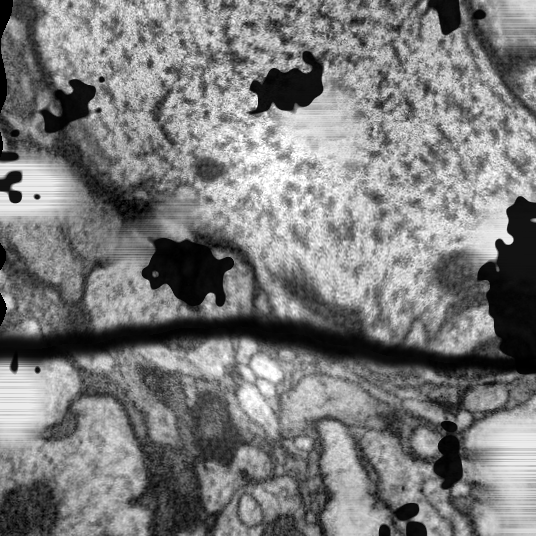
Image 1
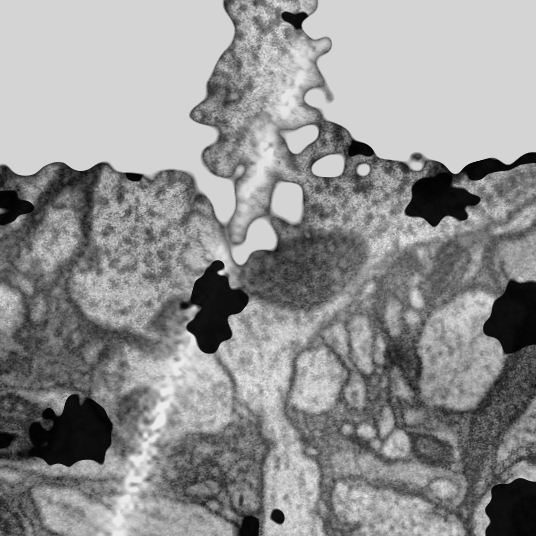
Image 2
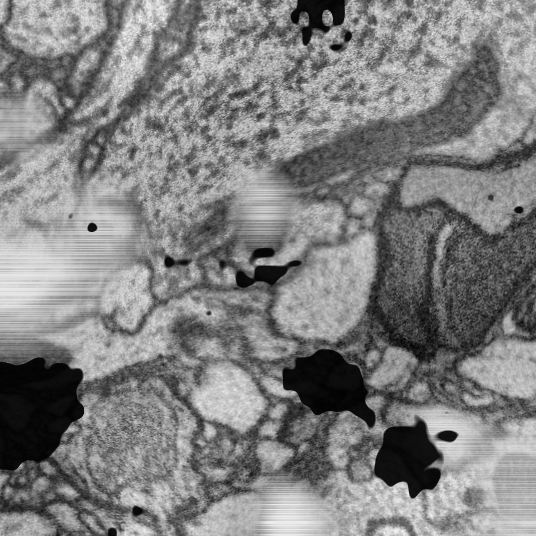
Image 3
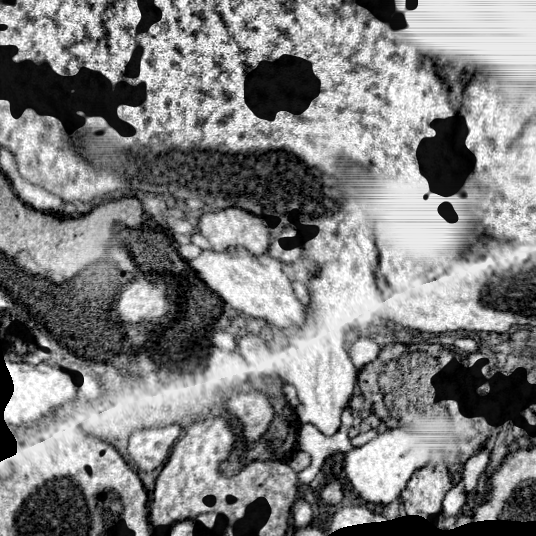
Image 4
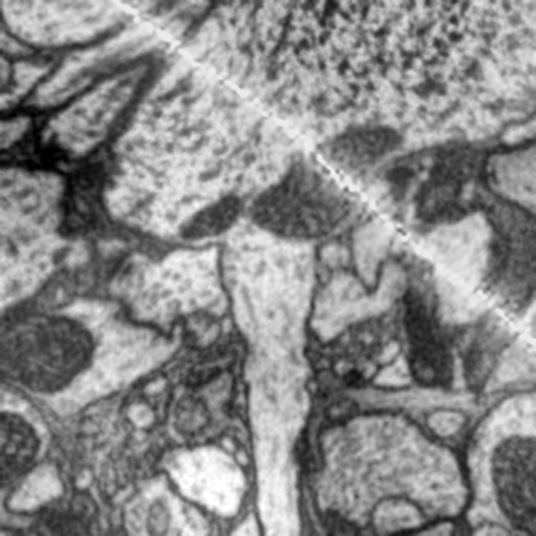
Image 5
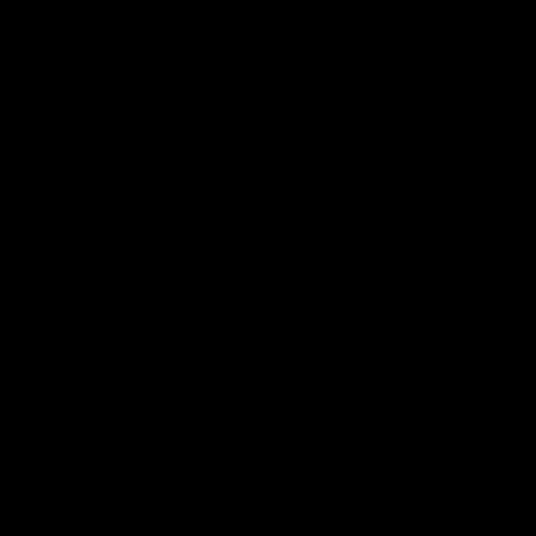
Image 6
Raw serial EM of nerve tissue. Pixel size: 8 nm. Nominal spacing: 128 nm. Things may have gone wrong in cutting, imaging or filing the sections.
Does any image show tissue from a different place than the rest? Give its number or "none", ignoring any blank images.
none

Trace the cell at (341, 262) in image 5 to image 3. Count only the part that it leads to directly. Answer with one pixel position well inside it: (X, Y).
(221, 276)

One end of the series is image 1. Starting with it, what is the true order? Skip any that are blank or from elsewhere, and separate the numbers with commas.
1, 2, 5, 4, 3

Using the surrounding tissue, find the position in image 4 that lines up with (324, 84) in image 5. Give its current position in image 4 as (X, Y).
(230, 97)

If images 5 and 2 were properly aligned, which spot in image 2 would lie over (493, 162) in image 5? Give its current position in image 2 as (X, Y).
(497, 252)

